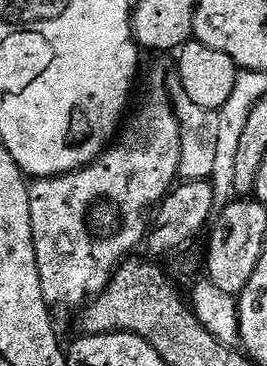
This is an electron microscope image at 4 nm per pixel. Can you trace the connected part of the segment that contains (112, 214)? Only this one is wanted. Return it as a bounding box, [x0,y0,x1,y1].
[29,75,181,309]

